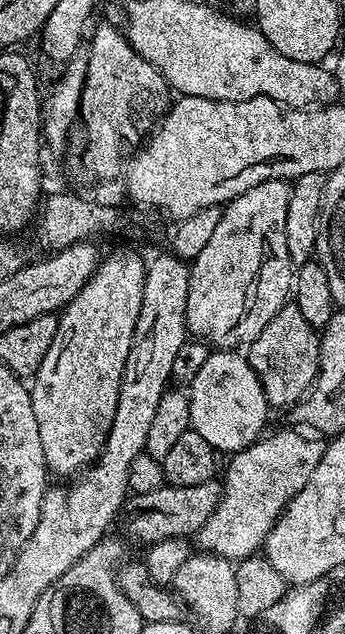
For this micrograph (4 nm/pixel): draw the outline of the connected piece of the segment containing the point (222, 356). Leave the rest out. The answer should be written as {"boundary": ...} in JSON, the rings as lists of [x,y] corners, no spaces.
{"boundary":[[[215,351],[189,384],[191,428],[220,454],[234,455],[264,436],[269,406],[261,379],[239,351]]]}

